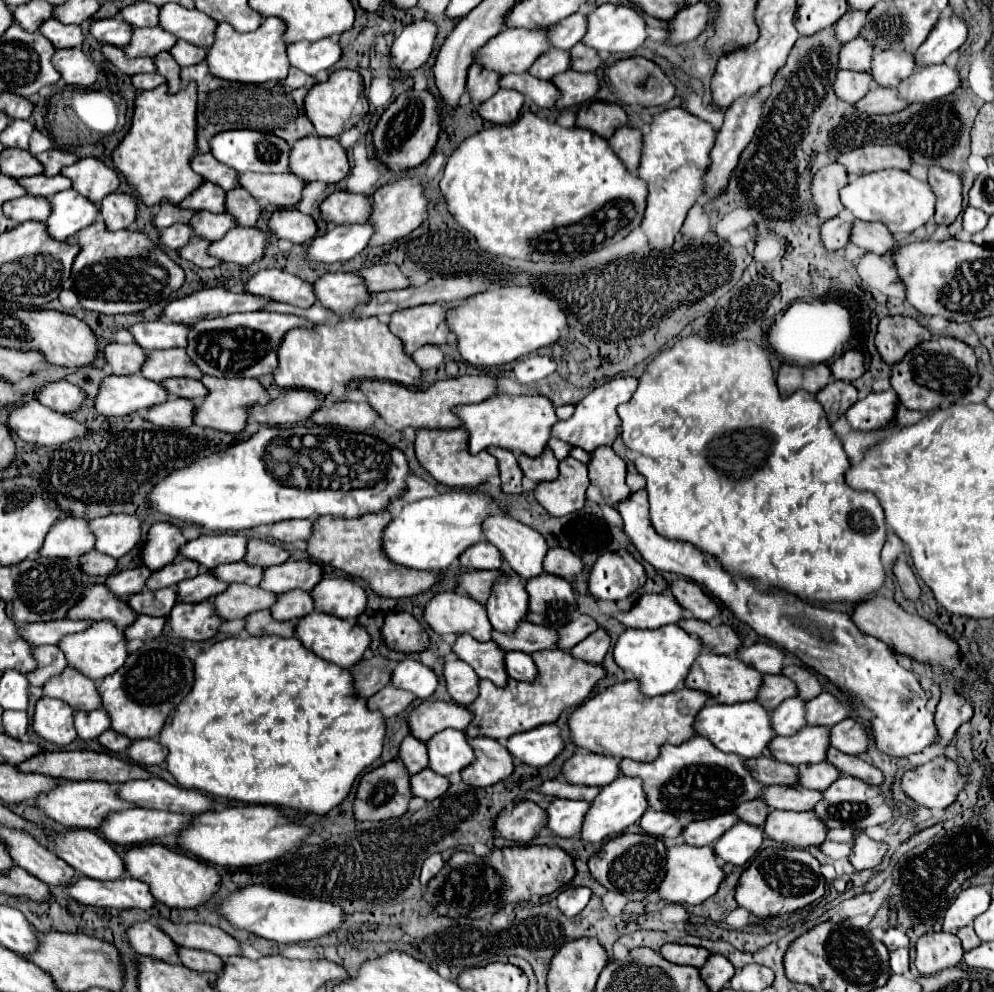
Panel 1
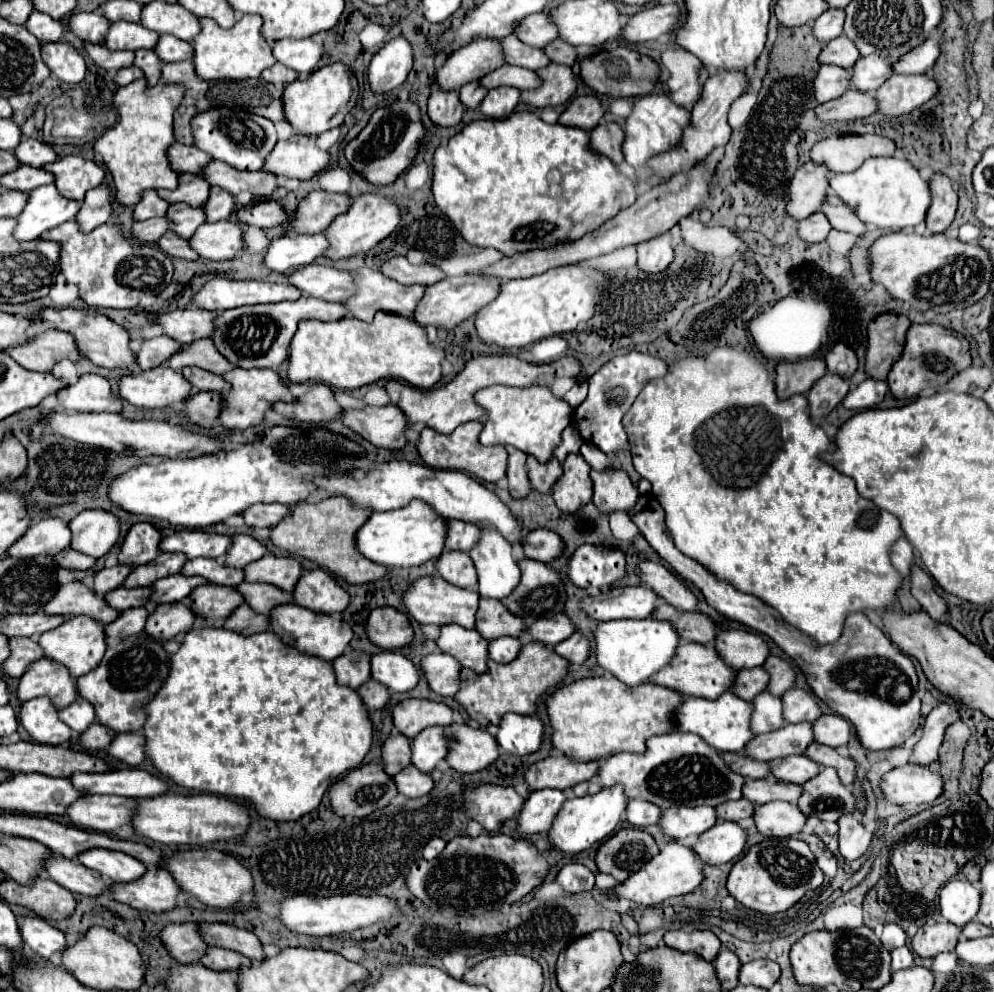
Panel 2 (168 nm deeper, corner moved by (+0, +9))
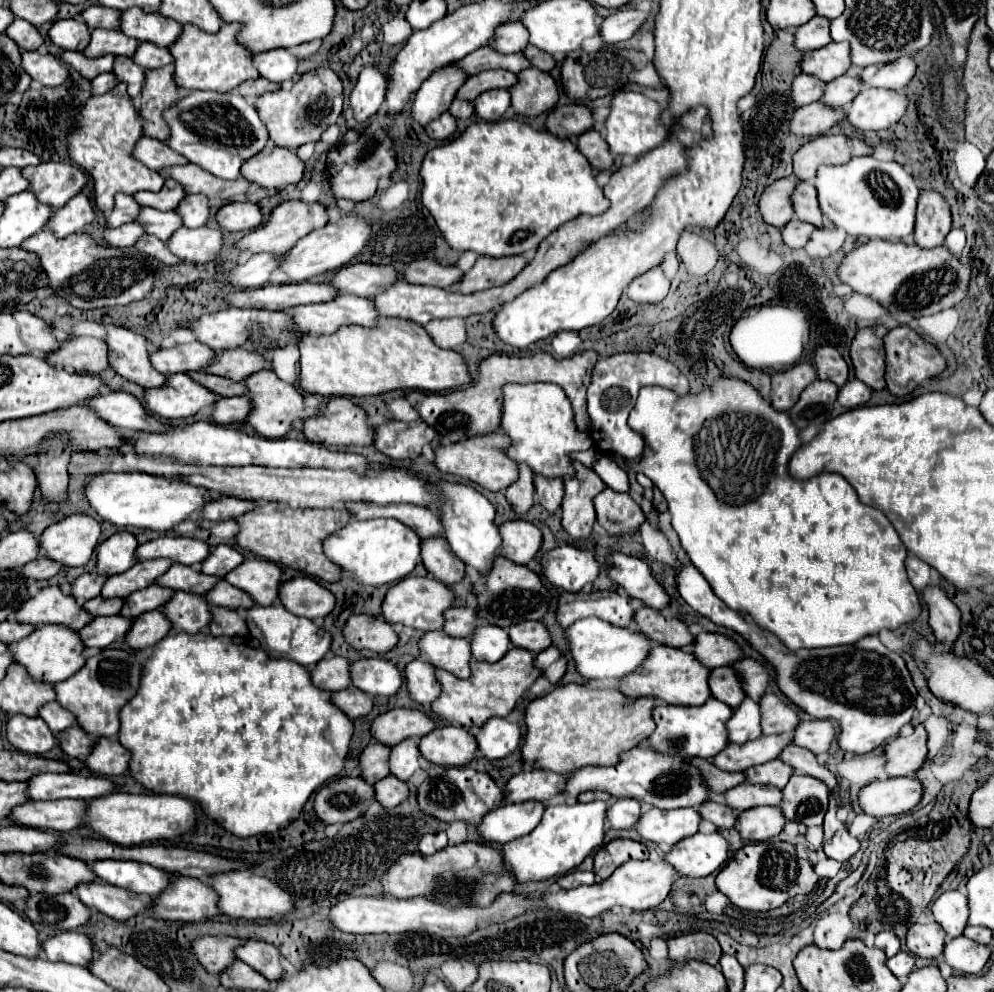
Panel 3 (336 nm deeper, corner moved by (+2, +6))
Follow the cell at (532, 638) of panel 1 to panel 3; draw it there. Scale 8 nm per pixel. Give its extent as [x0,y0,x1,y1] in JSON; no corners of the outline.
[444,608,478,636]

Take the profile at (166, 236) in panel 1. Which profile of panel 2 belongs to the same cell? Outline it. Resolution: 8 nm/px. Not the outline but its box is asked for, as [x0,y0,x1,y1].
[132,217,170,243]

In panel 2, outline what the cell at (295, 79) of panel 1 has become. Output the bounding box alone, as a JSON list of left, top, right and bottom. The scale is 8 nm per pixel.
[262,63,298,85]

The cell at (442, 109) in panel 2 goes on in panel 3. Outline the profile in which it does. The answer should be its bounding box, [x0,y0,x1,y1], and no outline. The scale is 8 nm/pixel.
[426,112,456,140]

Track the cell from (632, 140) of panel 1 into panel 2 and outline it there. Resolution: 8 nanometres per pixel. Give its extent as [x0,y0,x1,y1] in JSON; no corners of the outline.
[590,121,624,165]

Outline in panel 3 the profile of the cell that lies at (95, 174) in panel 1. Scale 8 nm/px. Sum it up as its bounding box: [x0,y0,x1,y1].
[22,162,88,208]

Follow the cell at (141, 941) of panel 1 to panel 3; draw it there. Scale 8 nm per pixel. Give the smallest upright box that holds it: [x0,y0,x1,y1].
[192,936,246,974]

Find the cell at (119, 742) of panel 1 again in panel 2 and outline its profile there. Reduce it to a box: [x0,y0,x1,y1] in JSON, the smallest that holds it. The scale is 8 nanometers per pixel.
[80,723,116,751]

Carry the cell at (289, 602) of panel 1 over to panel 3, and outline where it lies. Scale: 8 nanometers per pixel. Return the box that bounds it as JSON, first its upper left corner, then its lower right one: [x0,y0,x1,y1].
[204,580,254,612]

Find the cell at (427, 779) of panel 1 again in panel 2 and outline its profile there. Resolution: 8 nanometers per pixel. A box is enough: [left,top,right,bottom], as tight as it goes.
[394,765,434,797]

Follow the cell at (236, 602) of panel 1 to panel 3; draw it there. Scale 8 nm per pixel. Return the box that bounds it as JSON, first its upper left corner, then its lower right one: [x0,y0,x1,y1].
[162,592,212,634]

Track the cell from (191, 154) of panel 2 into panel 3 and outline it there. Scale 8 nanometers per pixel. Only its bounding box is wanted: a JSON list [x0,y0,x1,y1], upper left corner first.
[132,136,186,170]

